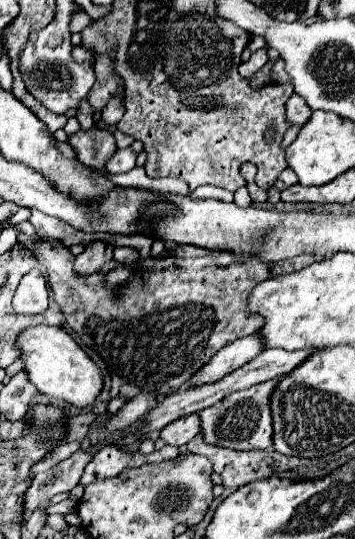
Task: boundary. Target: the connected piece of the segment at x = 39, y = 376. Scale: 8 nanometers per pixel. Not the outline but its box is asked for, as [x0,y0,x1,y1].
[18,326,104,408]

